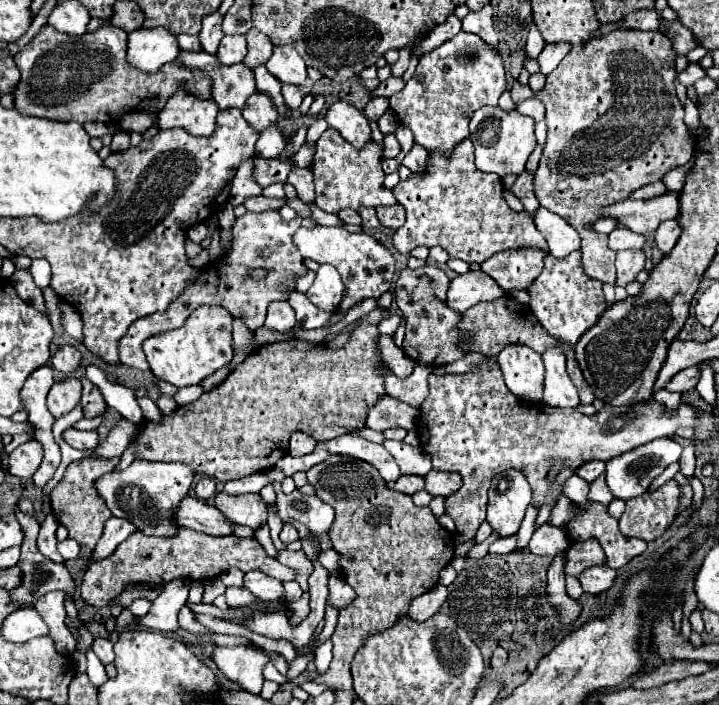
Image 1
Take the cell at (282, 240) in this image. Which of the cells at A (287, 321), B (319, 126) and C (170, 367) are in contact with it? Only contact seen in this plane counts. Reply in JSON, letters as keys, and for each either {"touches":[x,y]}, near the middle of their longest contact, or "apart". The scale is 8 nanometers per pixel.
{"A":{"touches":[267,308]},"B":"apart","C":{"touches":[181,326]}}

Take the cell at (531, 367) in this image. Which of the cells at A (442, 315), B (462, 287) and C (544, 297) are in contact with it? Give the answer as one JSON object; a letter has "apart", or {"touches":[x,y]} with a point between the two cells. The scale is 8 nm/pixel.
{"A":"apart","B":"apart","C":"apart"}

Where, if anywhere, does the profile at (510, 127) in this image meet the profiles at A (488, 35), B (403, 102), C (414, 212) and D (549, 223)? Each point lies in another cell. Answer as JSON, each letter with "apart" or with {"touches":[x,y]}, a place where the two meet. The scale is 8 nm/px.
{"A":"apart","B":{"touches":[475,112]},"C":{"touches":[476,165]},"D":"apart"}

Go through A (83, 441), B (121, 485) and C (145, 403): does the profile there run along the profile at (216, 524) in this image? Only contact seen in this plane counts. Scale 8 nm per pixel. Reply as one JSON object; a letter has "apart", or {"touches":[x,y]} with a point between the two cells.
{"A":"apart","B":{"touches":[175,512]},"C":"apart"}

